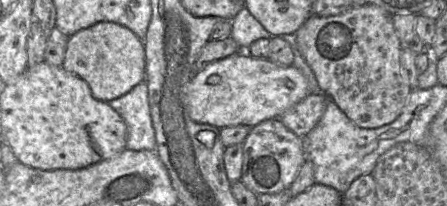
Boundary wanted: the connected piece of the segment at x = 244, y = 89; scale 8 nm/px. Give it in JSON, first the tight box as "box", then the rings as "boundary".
{"box":[188,51,310,129],"boundary":[[[240,51],[213,61],[198,71],[188,87],[188,112],[190,118],[219,129],[226,126],[246,125],[254,127],[262,121],[279,118],[284,112],[310,94],[309,84],[302,72],[292,66],[280,66],[269,59],[258,59]]]}

